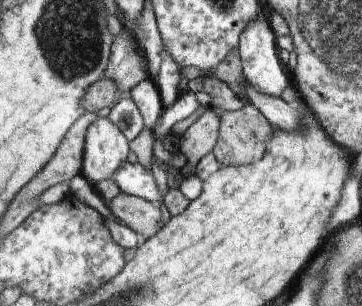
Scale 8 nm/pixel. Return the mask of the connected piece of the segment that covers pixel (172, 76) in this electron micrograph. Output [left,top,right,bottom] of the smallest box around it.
[156,48,183,108]

